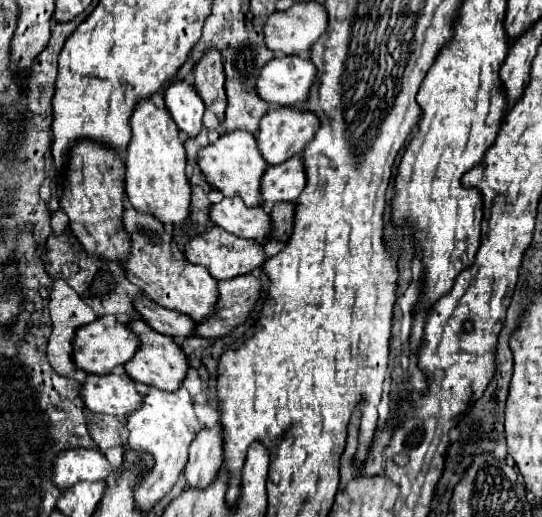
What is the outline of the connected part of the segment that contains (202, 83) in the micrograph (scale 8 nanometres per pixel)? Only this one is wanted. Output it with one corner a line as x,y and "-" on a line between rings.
206,51
194,65
194,87
202,97
206,109
210,109
220,121
226,111
226,91
224,91
224,65
220,51

